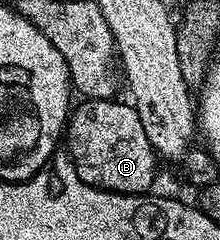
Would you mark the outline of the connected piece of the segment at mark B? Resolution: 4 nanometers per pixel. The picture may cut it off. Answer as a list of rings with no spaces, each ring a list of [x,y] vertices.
[[[85,99],[71,109],[66,125],[67,155],[72,161],[80,183],[101,188],[103,192],[125,192],[138,196],[149,191],[156,180],[158,157],[142,130],[142,118],[138,118],[131,103],[110,100]]]

